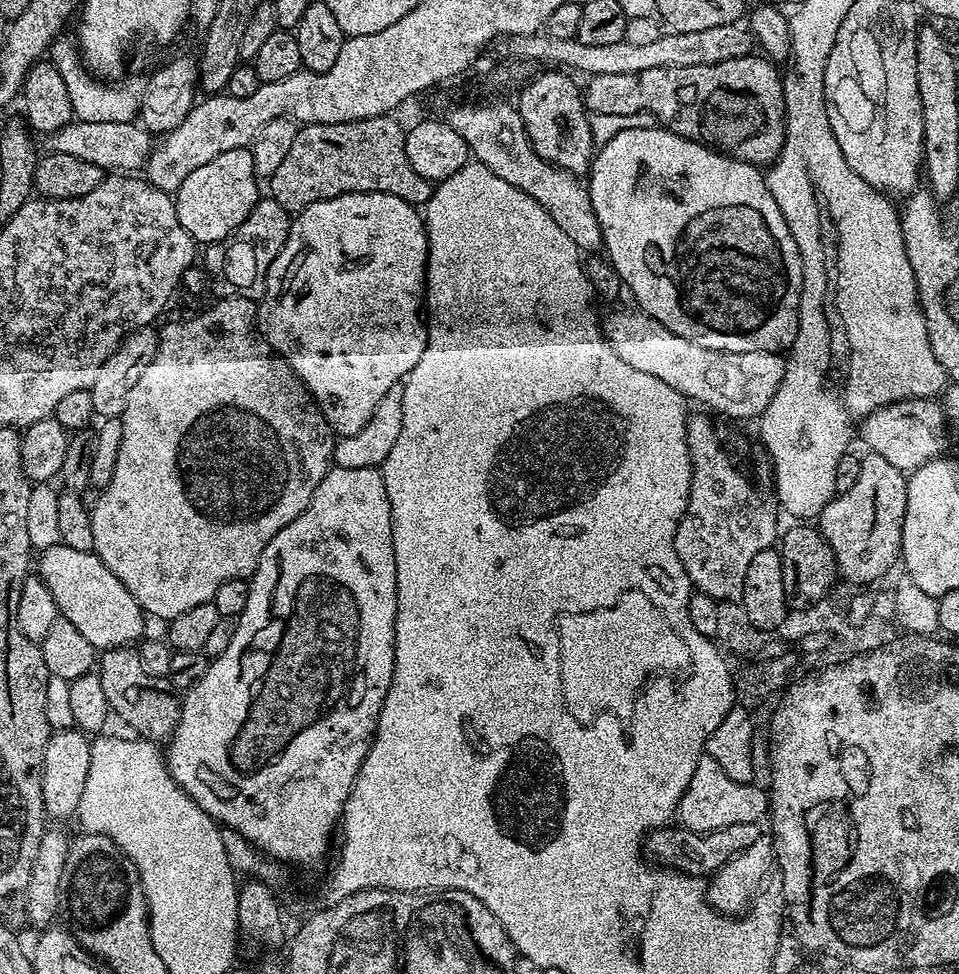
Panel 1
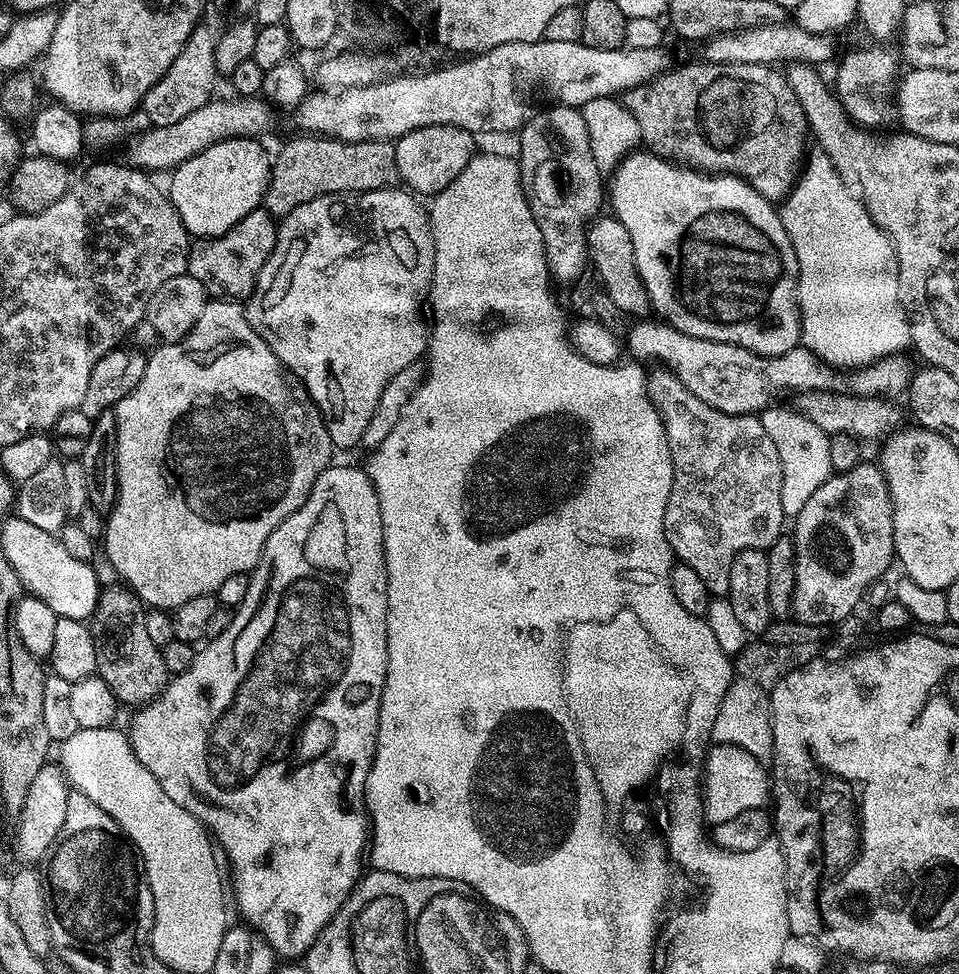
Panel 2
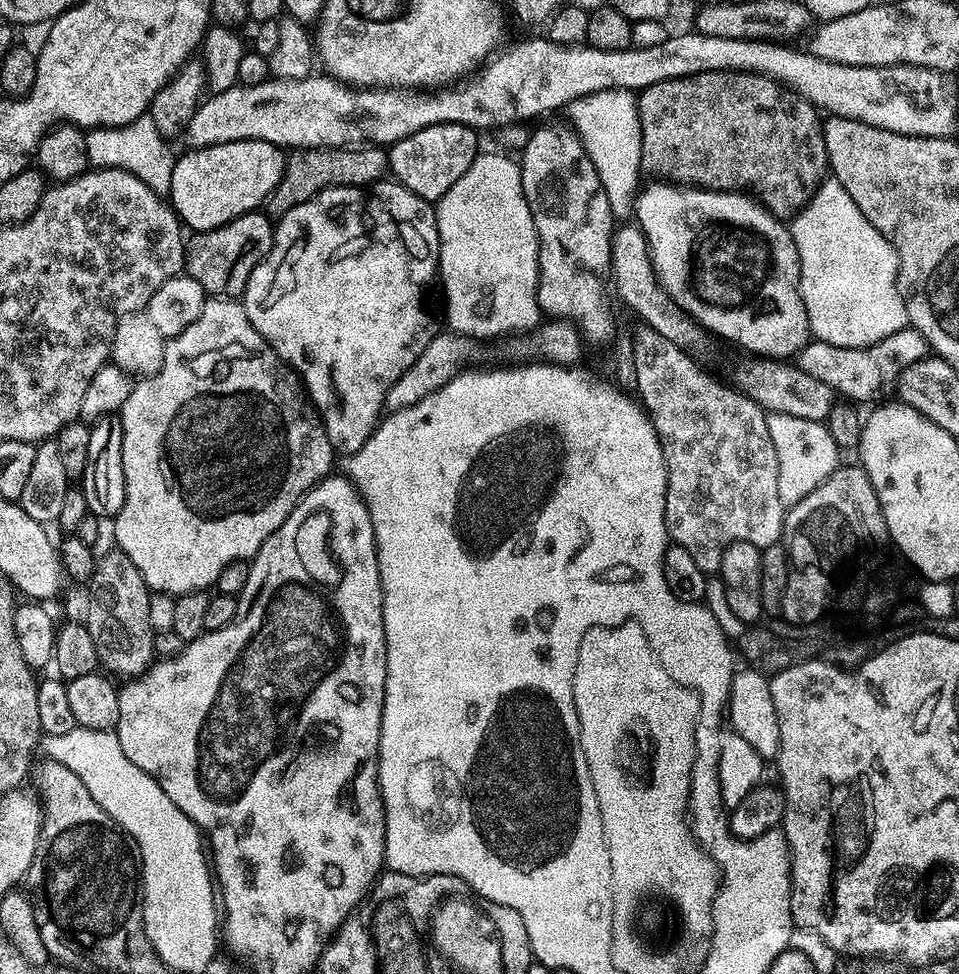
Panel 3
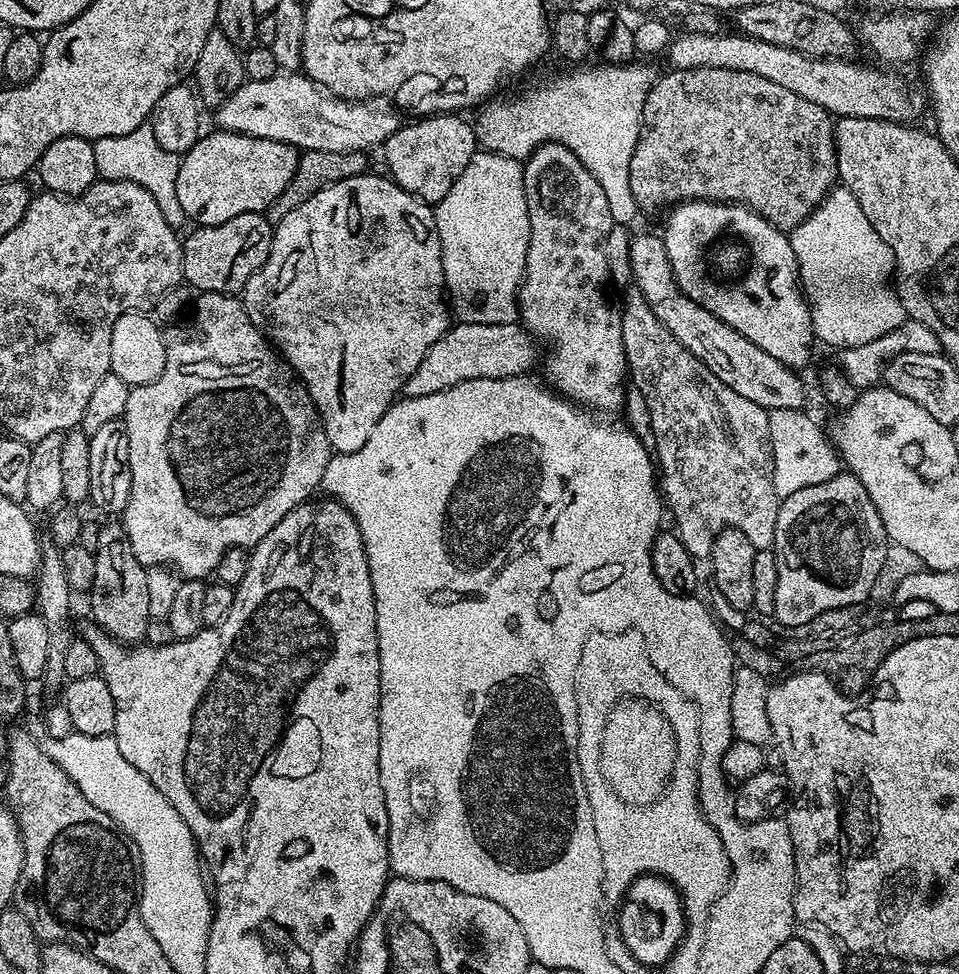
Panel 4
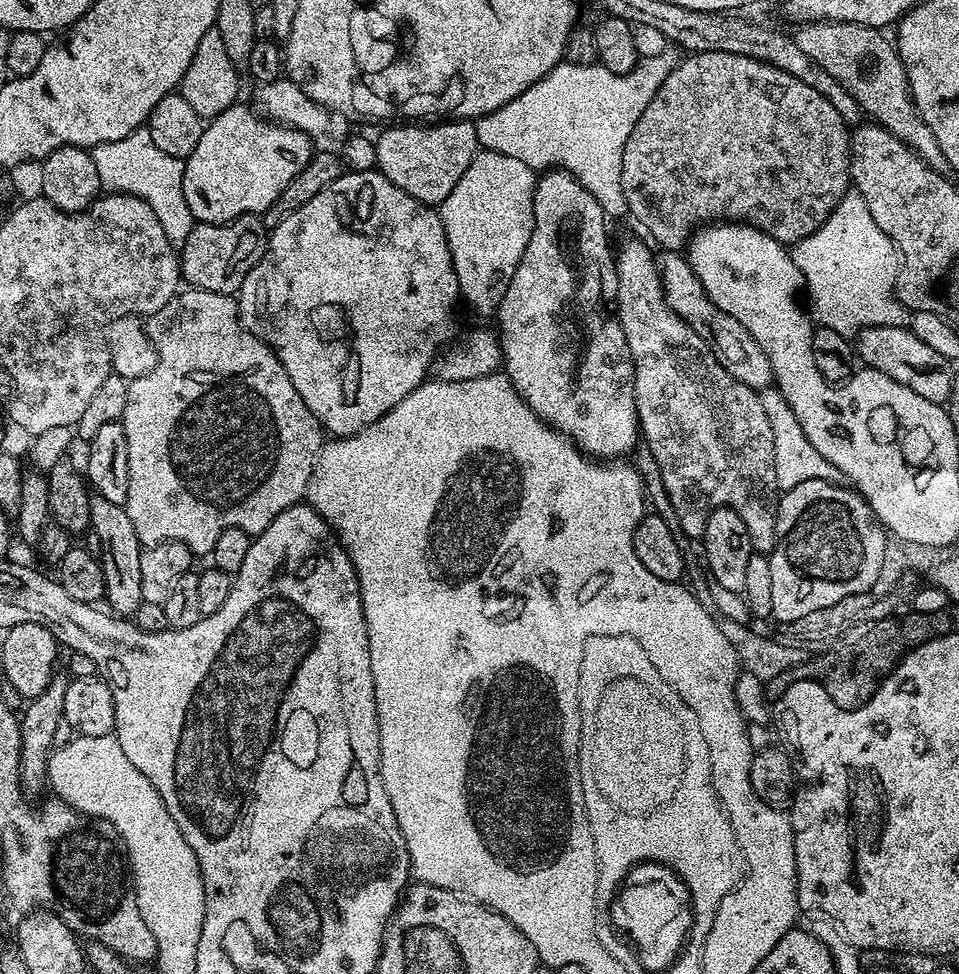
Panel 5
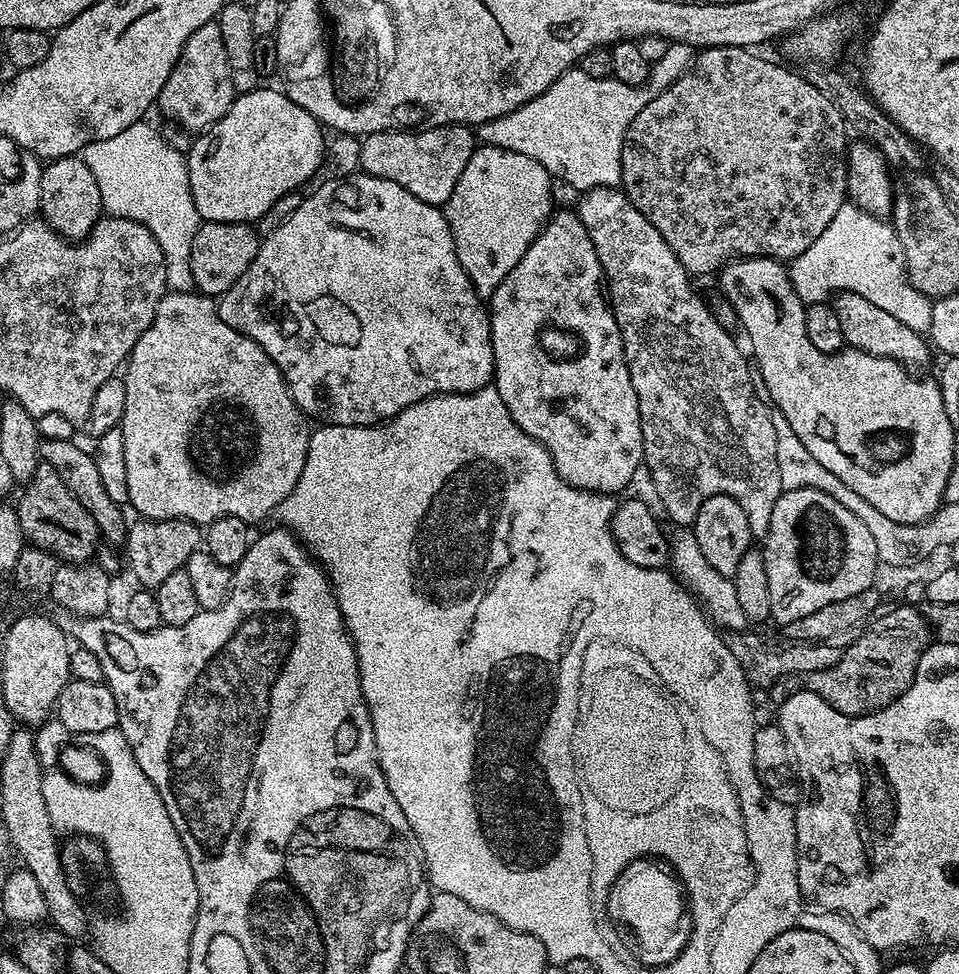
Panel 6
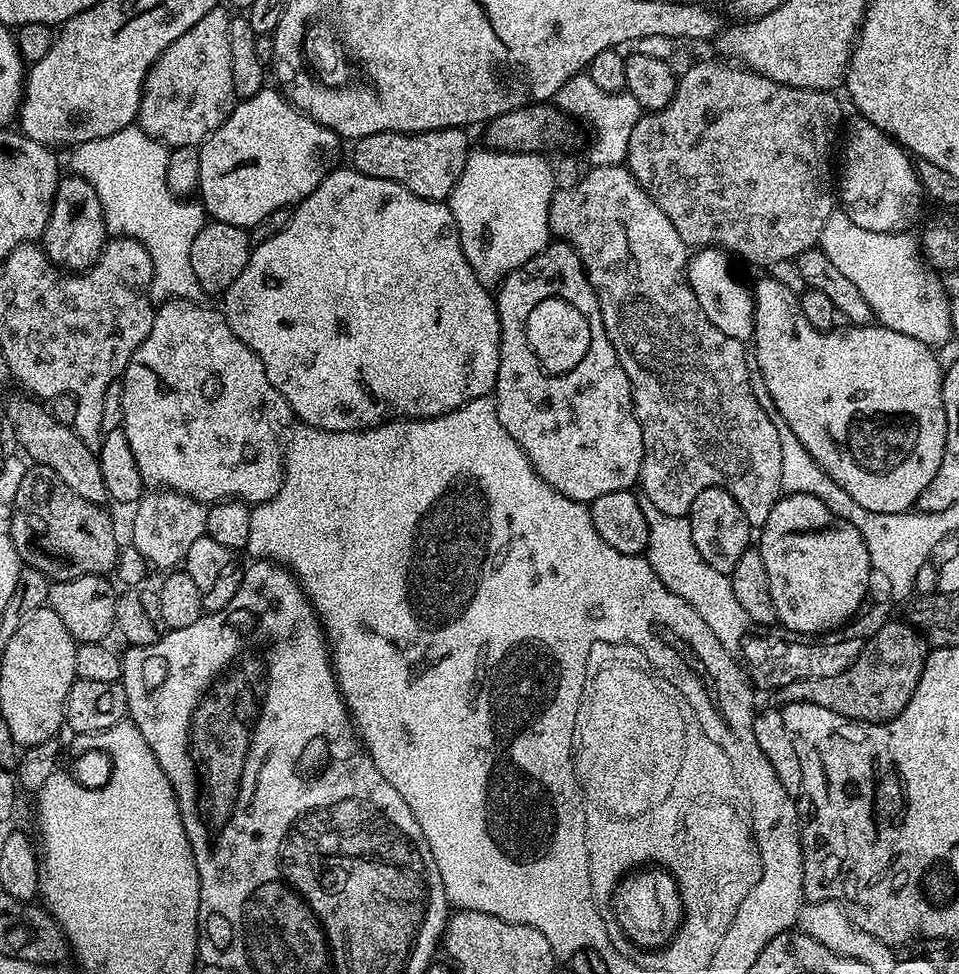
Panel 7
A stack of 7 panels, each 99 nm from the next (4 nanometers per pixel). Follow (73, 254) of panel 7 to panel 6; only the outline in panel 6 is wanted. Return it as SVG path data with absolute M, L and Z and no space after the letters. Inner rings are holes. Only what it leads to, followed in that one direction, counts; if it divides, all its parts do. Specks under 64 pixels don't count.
M79 155L63 156L57 160L47 161L43 165L40 173L40 210L39 215L45 224L48 224L53 232L64 239L79 242L88 236L94 226L102 219L104 207L102 206L102 194L98 191L98 181L94 179L94 173L90 171L90 166Z

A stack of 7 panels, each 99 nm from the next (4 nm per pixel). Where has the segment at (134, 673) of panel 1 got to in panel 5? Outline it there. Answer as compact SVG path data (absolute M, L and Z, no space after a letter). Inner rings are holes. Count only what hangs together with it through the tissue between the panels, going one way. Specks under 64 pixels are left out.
M93 495L89 499L90 529L98 534L102 544L102 554L99 560L104 567L104 600L107 607L121 618L135 617L138 606L143 598L141 583L142 545L134 530L134 522L130 522L127 507L114 502L106 502L106 498Z

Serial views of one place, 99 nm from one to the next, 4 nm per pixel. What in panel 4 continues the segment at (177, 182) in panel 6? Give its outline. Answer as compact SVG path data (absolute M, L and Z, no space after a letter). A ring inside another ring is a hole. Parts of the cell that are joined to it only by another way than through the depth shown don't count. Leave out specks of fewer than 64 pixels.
M141 126L130 134L107 136L101 140L92 141L94 162L97 173L106 180L129 180L142 186L158 202L158 210L162 210L162 218L173 226L185 223L186 217L182 210L182 202L178 202L178 170L181 157L175 152L162 150L158 146L158 138L154 138L151 126Z

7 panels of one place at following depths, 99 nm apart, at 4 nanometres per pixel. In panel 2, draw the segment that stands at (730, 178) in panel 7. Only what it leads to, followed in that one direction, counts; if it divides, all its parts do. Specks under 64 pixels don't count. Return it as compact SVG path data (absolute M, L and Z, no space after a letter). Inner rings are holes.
M699 63L700 64L684 64L681 68L675 68L675 66L669 67L667 70L661 72L659 76L653 77L652 80L646 80L623 93L622 103L624 108L630 110L630 114L634 114L634 118L638 118L641 141L659 156L671 158L673 161L681 162L686 166L691 165L691 167L697 170L707 170L712 174L738 176L741 180L747 182L751 188L758 190L758 194L762 194L762 198L773 202L783 201L797 179L802 159L806 154L806 151L804 152L803 150L804 139L809 139L810 136L806 114L802 110L802 106L798 102L794 90L790 90L783 71L766 64Z

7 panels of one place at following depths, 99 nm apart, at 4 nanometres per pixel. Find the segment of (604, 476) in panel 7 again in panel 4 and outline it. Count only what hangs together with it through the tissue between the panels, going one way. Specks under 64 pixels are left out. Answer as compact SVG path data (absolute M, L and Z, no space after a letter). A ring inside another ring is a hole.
M545 142L529 158L528 164L526 160L523 169L530 242L518 293L519 323L537 341L548 340L552 349L544 360L544 376L563 399L588 410L597 408L600 412L619 413L624 407L624 389L629 371L622 342L620 312L608 305L608 296L604 293L608 284L608 252L604 243L608 240L608 231L614 228L606 192L598 186L594 174L590 174L578 157L561 144Z

